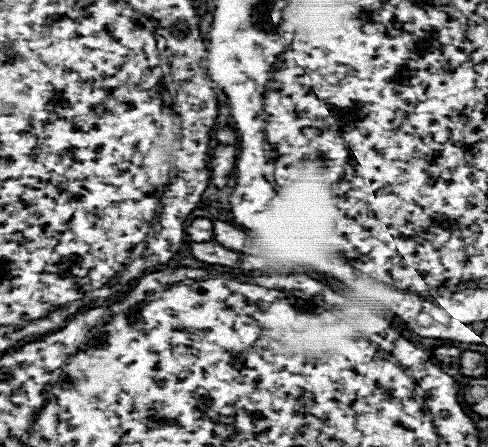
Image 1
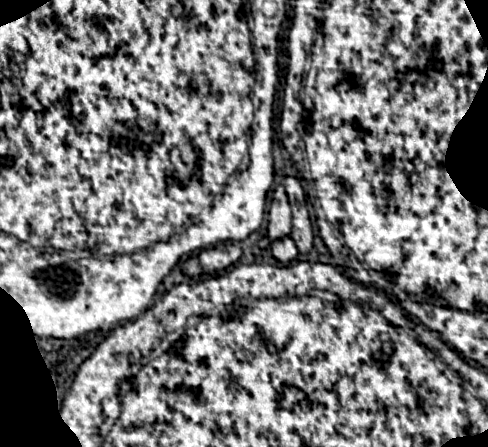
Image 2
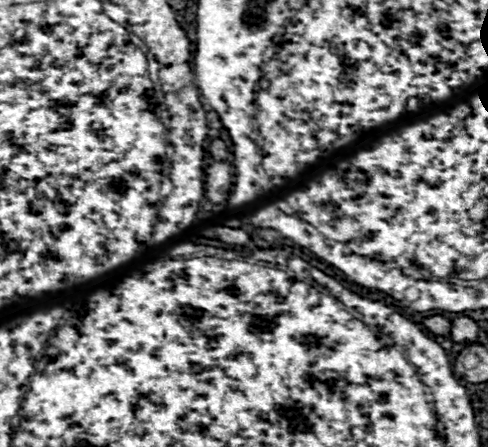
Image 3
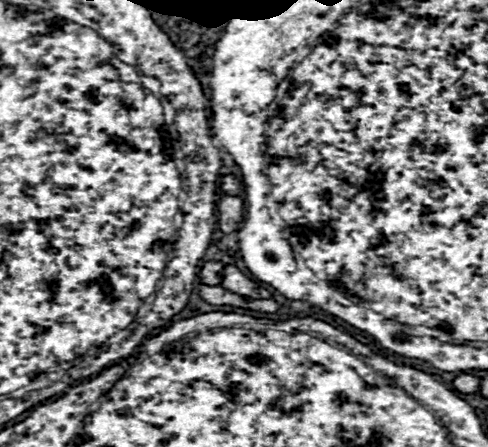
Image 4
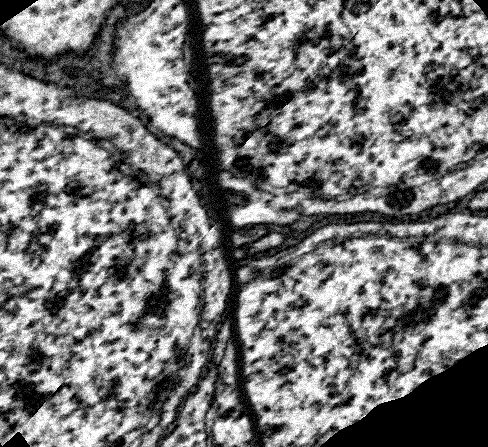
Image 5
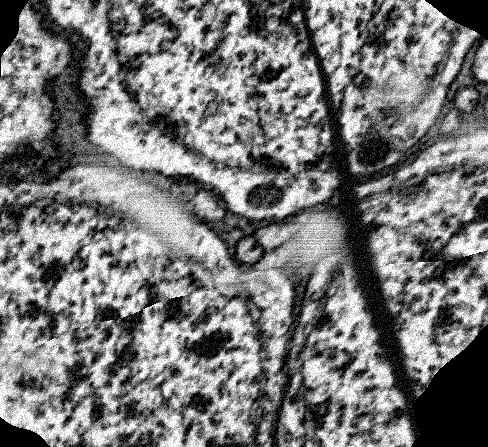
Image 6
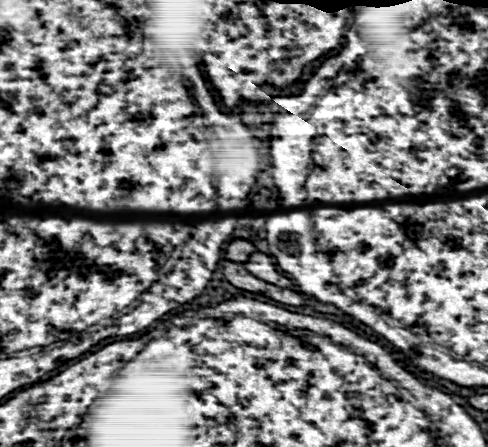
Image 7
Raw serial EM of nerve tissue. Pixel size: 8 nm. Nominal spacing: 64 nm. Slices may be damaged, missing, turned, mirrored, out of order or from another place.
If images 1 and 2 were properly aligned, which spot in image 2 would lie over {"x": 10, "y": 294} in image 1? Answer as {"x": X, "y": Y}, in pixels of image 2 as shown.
{"x": 429, "y": 391}

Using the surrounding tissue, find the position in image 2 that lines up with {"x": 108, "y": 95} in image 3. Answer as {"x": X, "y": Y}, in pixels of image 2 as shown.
{"x": 189, "y": 386}

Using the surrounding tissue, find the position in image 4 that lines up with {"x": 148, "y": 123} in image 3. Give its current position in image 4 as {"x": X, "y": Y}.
{"x": 162, "y": 165}

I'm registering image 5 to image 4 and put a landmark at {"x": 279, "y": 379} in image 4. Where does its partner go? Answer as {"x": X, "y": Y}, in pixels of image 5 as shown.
{"x": 326, "y": 298}

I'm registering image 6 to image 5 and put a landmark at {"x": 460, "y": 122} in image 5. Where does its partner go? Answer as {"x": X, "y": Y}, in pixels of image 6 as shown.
{"x": 401, "y": 60}

